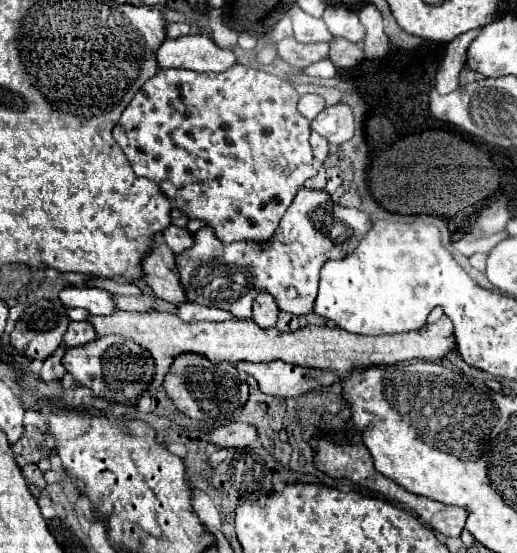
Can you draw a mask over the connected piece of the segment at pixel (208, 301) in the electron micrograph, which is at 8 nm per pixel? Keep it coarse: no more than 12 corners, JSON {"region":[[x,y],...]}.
{"region":[[300,188],[268,244],[212,228],[176,256],[190,302],[312,314],[320,268],[370,216]]}

